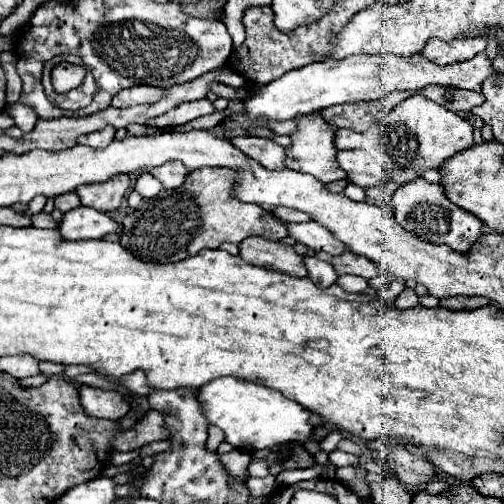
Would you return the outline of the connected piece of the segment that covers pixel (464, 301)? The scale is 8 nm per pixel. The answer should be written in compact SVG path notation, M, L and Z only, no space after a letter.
M475 295L475 297L447 297L447 299L441 299L439 301L443 307L447 307L447 309L479 309L479 307L483 307L483 305L489 305L491 301L489 299L485 299L485 297L479 297L479 295Z

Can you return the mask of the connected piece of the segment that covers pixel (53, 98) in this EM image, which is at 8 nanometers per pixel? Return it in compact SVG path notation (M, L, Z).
M59 55L59 57L53 57L49 63L45 63L45 69L43 69L43 87L45 87L45 93L47 93L47 99L51 103L55 103L59 109L65 109L65 111L79 111L83 107L87 107L93 99L93 93L97 89L95 85L95 79L93 75L87 71L85 73L85 79L83 83L77 87L77 89L71 89L67 93L55 93L53 91L53 85L51 85L51 71L55 65L63 63L63 61L69 61L73 65L81 65L81 59L77 55Z

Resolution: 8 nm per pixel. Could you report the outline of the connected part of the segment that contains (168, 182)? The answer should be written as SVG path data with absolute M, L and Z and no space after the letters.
M169 161L169 163L161 165L161 167L151 169L151 175L157 177L163 183L165 189L177 189L183 183L183 179L185 179L187 173L189 171L179 161Z

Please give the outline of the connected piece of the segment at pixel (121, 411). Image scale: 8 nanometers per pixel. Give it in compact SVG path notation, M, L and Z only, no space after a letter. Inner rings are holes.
M85 385L81 387L79 395L85 407L85 413L91 417L119 421L131 411L129 401L117 391L105 391L105 389L95 389L95 387Z

